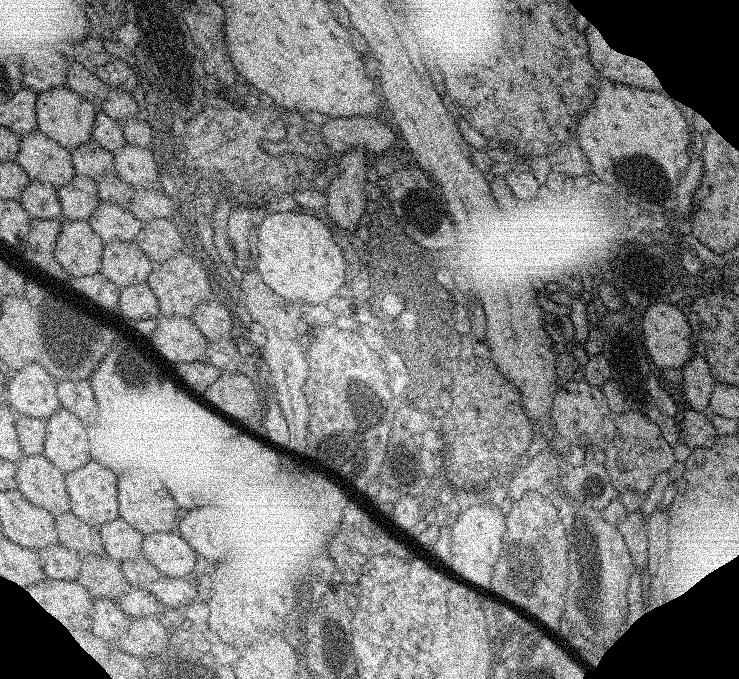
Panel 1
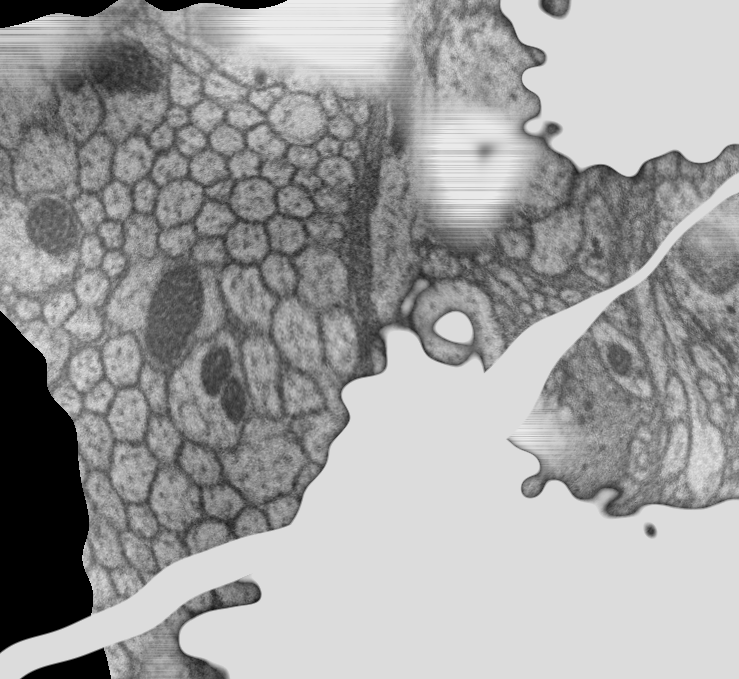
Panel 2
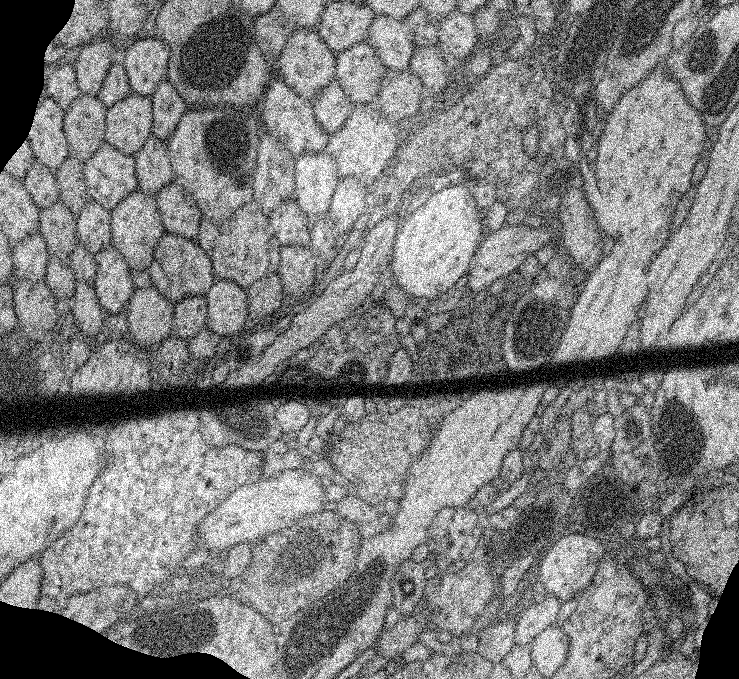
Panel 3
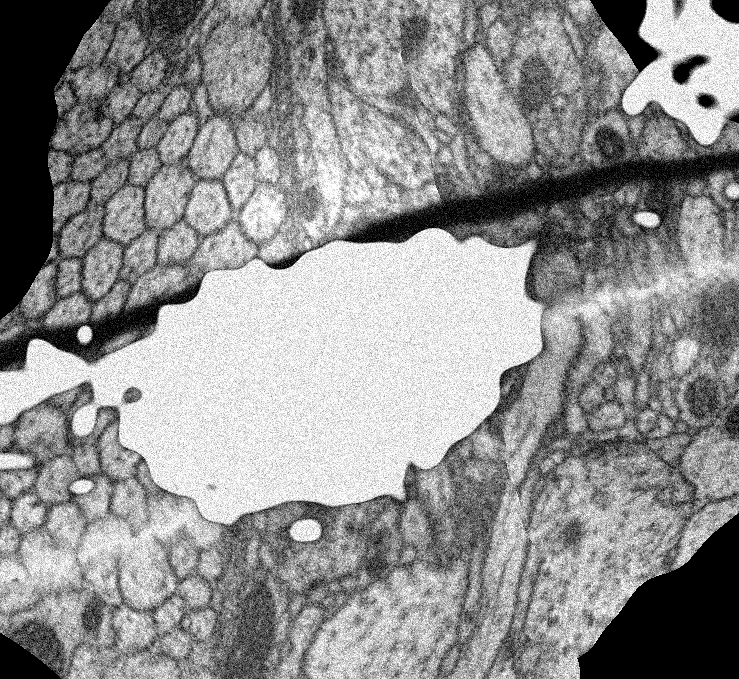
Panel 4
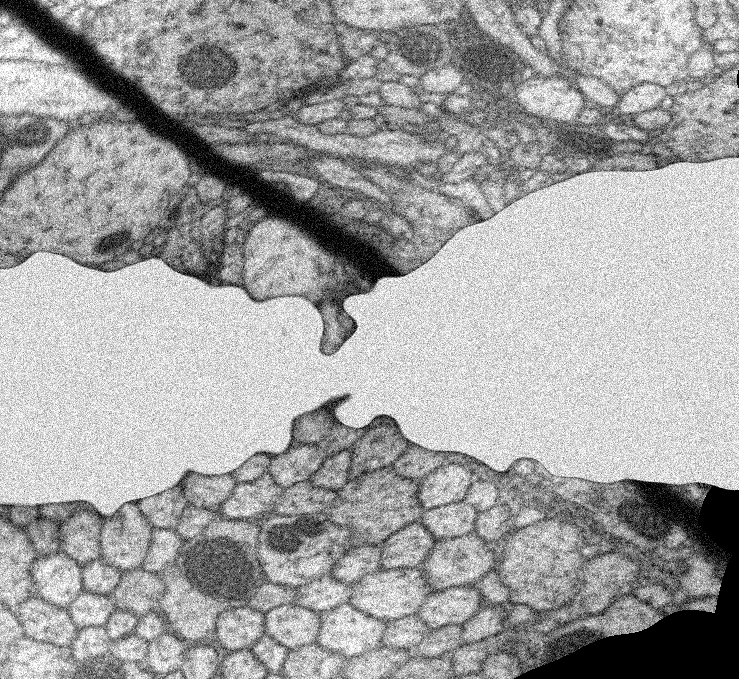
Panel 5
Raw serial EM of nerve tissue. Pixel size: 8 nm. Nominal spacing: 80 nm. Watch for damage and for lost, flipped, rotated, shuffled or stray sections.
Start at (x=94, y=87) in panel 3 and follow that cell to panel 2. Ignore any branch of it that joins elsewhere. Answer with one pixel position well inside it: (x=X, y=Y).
(x=85, y=371)

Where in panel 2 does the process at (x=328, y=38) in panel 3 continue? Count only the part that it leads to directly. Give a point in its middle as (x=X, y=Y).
(x=251, y=198)

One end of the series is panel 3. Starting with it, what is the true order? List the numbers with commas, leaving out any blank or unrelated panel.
3, 1, 4, 5, 2

